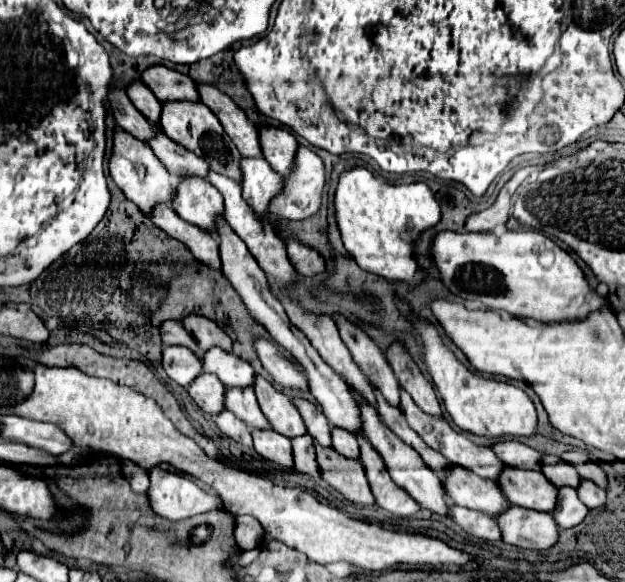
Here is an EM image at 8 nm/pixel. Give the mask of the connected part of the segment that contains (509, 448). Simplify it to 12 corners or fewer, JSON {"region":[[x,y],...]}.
{"region":[[519,441],[497,445],[499,459],[541,471],[543,455]]}

